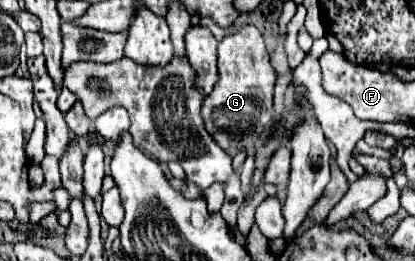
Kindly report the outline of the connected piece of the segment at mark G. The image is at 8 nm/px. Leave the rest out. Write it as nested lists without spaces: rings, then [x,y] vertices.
[[[244,25],[218,43],[218,75],[214,91],[202,103],[202,121],[212,139],[234,157],[238,151],[252,151],[272,123],[276,71],[254,25]]]

